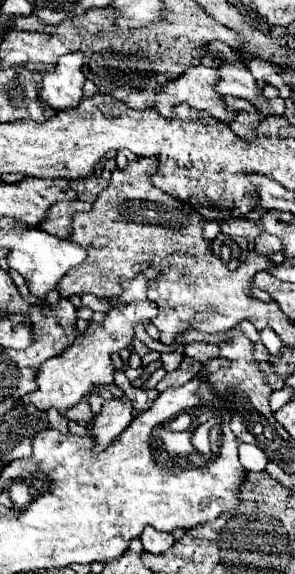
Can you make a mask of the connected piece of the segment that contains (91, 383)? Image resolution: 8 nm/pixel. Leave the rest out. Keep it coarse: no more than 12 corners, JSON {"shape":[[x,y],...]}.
{"shape":[[149,299],[119,305],[37,371],[19,403],[65,413],[111,385],[111,355],[157,315]]}

